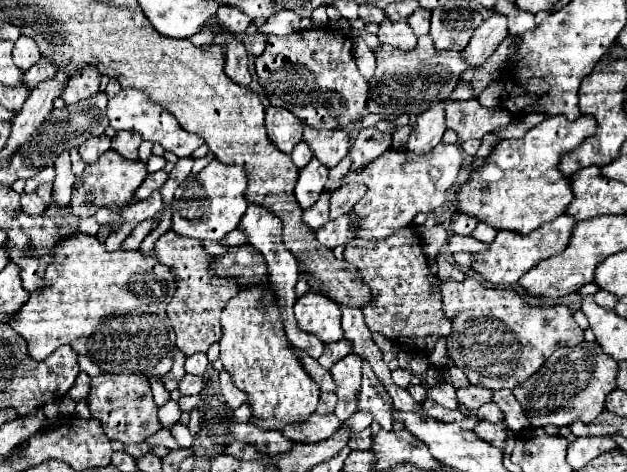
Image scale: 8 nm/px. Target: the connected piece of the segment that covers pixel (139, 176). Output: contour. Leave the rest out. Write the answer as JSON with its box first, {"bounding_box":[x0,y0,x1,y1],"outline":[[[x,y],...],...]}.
{"bounding_box":[71,150,147,218],"outline":[[[107,150],[107,154],[101,154],[95,164],[85,166],[81,178],[73,184],[73,196],[71,196],[71,214],[77,218],[89,218],[95,214],[95,210],[89,210],[89,206],[101,208],[121,208],[131,202],[135,190],[143,184],[143,178],[147,176],[145,162],[127,162],[121,154],[115,150]]]}

